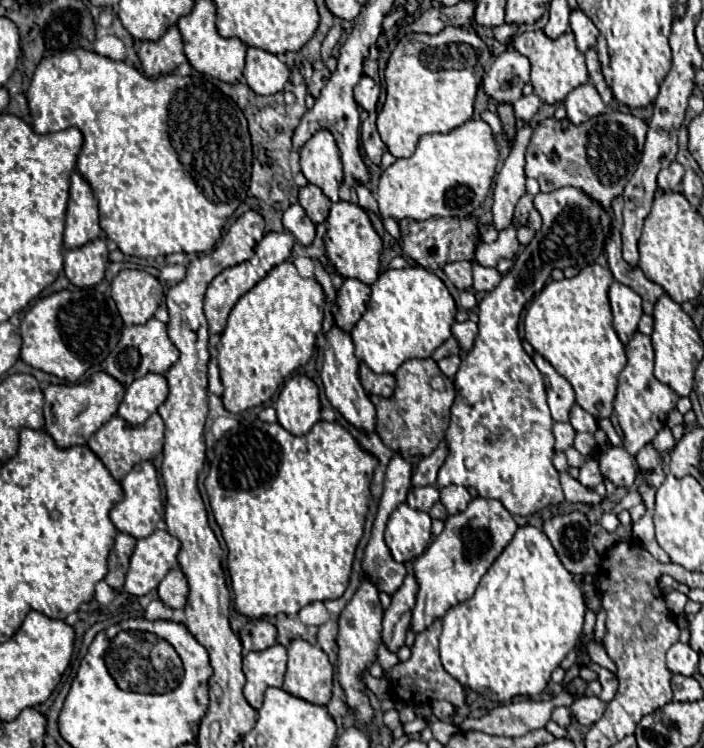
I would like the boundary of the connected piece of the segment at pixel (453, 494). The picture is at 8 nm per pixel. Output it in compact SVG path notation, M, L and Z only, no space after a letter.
M445 486L441 488L441 502L447 508L449 514L459 514L467 508L467 504L471 502L471 494L467 492L465 486Z

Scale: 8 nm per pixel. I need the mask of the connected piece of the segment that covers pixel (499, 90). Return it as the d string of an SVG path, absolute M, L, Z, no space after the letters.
M515 48L501 52L483 78L483 90L497 104L499 100L515 102L521 98L523 86L529 82L529 60Z

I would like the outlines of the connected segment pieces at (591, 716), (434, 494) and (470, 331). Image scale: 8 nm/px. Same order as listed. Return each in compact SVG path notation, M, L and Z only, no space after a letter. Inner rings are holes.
M581 696L571 706L573 716L583 726L593 726L605 712L605 704L597 696Z
M423 486L423 488L413 488L407 496L407 504L411 508L417 508L417 510L423 510L423 512L429 512L433 502L439 502L439 490L433 488L433 486Z
M471 320L461 322L461 324L457 322L457 324L453 324L451 330L453 330L453 336L459 340L463 352L467 352L467 350L473 346L473 342L475 342L475 336L477 336L477 324L471 322Z

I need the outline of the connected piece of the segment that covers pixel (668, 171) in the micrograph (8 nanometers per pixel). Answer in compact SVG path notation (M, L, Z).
M673 162L671 166L667 166L659 172L659 176L657 176L659 188L661 190L675 190L681 184L683 174L685 174L685 168L679 162Z

